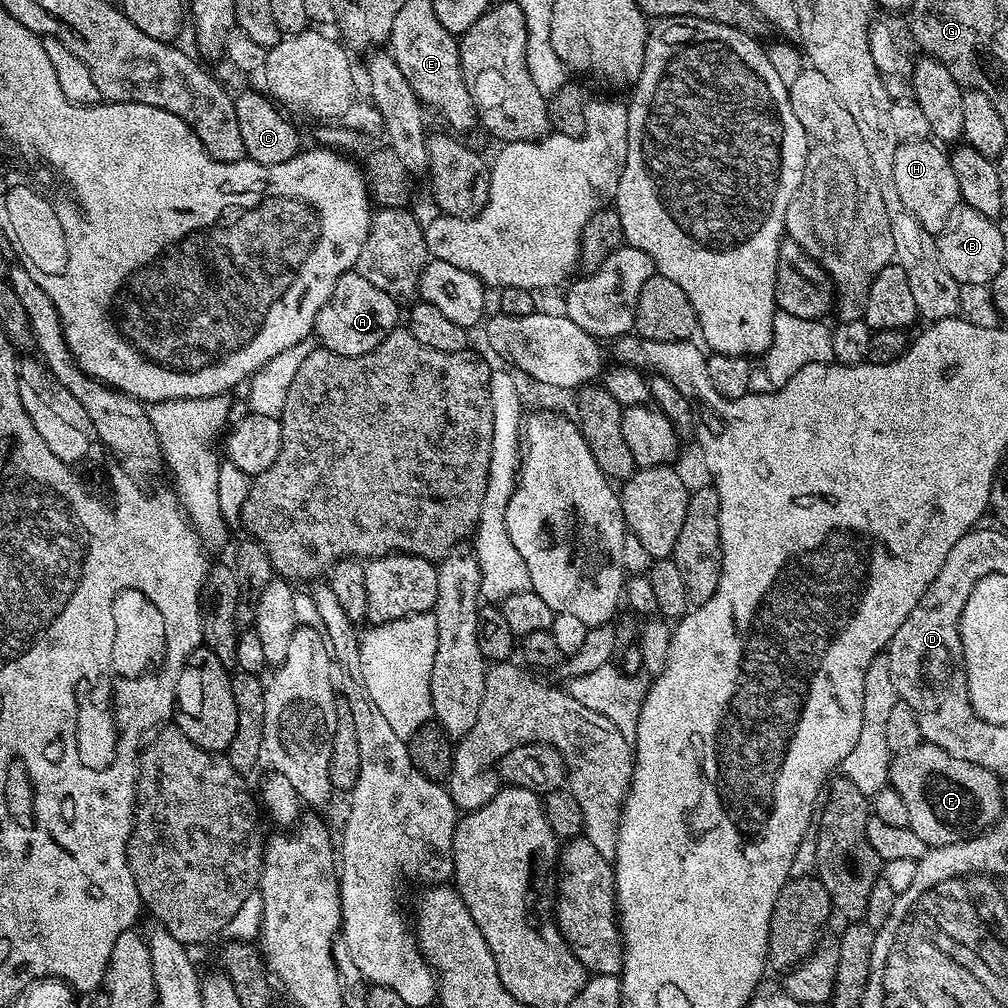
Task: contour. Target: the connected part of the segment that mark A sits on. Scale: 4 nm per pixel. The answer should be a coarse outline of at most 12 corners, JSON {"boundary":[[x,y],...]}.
{"boundary":[[356,271],[342,274],[314,336],[361,356],[397,331],[401,305]]}

